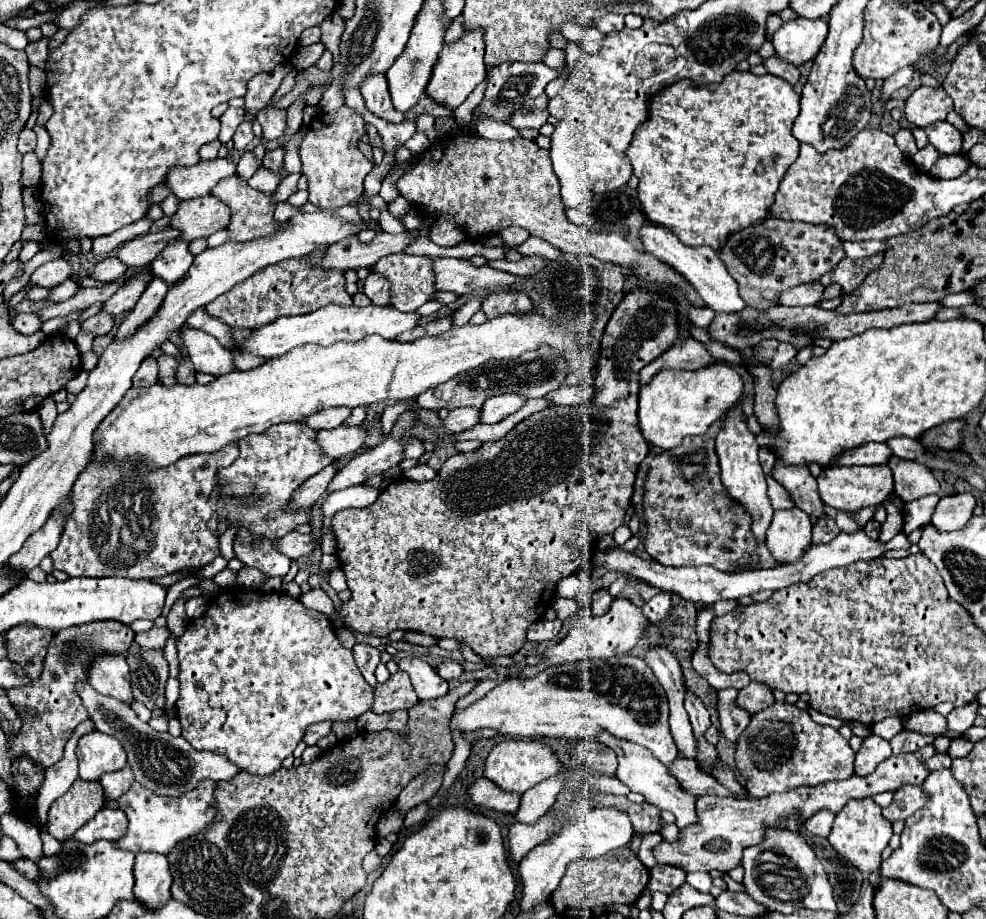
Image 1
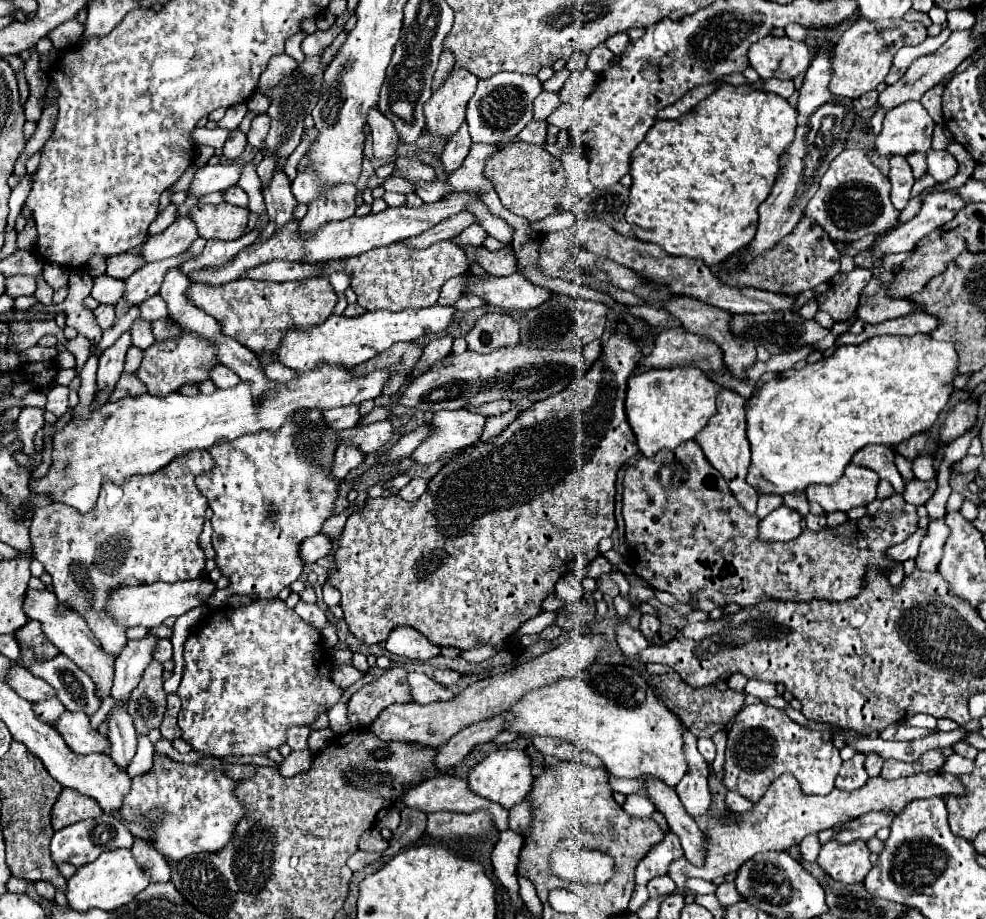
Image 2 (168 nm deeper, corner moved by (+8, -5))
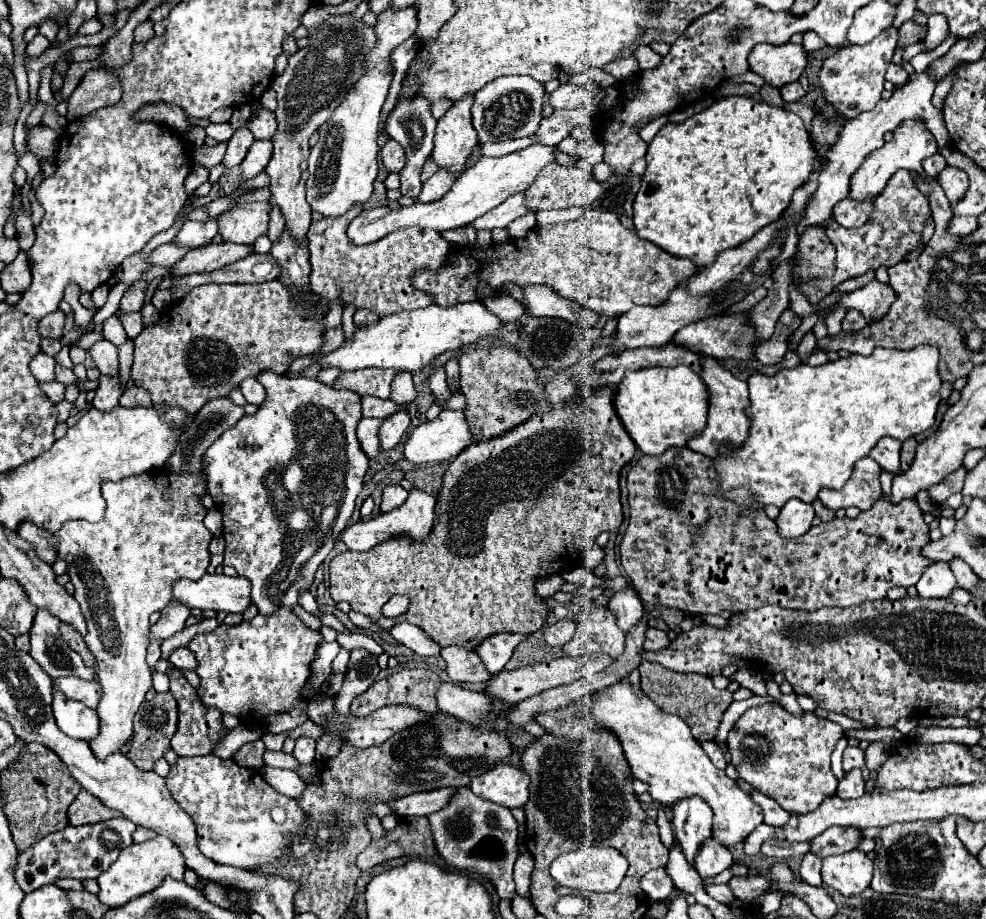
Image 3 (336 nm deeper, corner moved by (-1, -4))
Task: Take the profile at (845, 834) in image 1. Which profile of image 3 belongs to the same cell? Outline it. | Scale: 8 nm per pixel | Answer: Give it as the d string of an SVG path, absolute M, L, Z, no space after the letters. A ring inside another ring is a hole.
M854 850L842 856L828 856L822 864L822 880L826 886L838 890L844 896L862 894L872 880L874 862L866 852Z

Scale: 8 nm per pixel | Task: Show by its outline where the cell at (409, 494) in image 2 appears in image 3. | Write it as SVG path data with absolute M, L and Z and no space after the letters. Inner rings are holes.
M414 488L414 490L410 490L408 500L400 508L396 508L396 510L392 510L388 514L378 514L378 516L366 520L366 522L356 522L356 524L348 526L344 532L340 532L338 540L344 542L348 550L366 552L366 550L374 548L376 544L380 544L382 540L388 540L388 538L400 536L400 534L410 536L414 540L426 538L428 532L430 532L430 528L432 528L432 520L434 520L434 504L436 504L436 498L432 494Z

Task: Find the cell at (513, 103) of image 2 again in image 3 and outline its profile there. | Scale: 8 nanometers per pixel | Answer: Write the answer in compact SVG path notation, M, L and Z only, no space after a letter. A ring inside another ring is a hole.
M502 76L486 84L474 94L472 106L472 122L478 132L478 140L486 144L532 136L542 120L544 94L544 84L538 84L538 80L532 76Z

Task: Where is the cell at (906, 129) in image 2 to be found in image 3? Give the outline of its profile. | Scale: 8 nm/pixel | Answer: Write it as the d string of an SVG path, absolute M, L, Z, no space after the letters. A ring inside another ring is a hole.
M904 120L894 130L894 138L890 142L886 142L882 148L874 150L870 156L866 156L862 166L854 172L852 186L850 186L850 196L854 196L854 200L866 200L866 198L878 196L896 170L906 168L906 170L912 170L912 172L920 172L922 170L922 160L926 156L932 156L936 150L938 150L938 144L934 142L932 132L926 130L924 122Z

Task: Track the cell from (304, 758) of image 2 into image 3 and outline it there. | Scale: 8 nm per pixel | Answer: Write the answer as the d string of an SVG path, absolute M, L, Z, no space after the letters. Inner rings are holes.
M266 750L264 754L264 762L268 766L274 766L274 768L290 768L290 770L298 770L298 760L294 760L292 754L284 754L284 752L270 752Z

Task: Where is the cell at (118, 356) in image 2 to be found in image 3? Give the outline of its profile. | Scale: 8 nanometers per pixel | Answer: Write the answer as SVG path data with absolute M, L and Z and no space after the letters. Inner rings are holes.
M100 376L98 378L98 388L96 388L96 396L92 400L92 406L98 410L110 410L114 406L118 406L118 398L122 394L122 386L120 386L120 376Z

